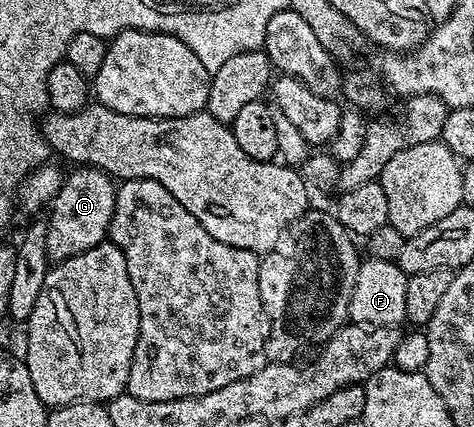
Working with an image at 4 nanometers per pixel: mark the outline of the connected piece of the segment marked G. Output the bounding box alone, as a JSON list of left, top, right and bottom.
[48,166,116,264]

